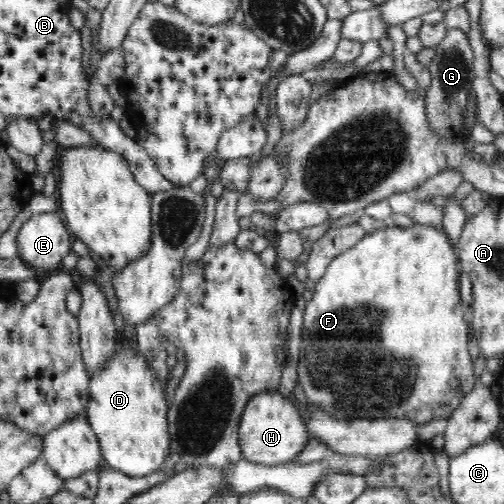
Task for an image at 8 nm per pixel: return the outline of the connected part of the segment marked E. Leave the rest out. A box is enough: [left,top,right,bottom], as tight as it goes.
[18,212,73,270]

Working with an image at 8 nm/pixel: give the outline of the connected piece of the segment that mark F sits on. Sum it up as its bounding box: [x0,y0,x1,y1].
[298,223,478,424]

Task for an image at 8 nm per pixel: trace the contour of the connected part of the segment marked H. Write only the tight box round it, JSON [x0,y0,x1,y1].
[239,392,311,466]

